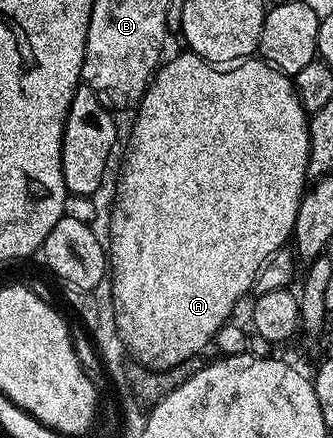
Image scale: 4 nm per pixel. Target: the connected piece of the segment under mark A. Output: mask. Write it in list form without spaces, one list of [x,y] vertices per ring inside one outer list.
[[[183,53],[169,62],[167,59],[152,75],[151,81],[143,91],[144,99],[140,102],[140,111],[137,112],[136,123],[132,126],[132,143],[128,146],[128,159],[124,162],[124,171],[121,172],[120,182],[118,181],[116,186],[116,200],[112,205],[112,219],[106,239],[117,330],[124,341],[127,353],[151,371],[169,369],[188,357],[207,351],[207,346],[210,346],[217,332],[235,315],[232,313],[235,312],[240,297],[255,287],[258,272],[267,264],[268,258],[289,245],[294,220],[298,216],[300,202],[306,193],[304,182],[309,181],[310,118],[300,102],[295,81],[284,71],[269,66],[256,56],[231,68],[221,68],[205,58],[199,58],[197,54]]]

